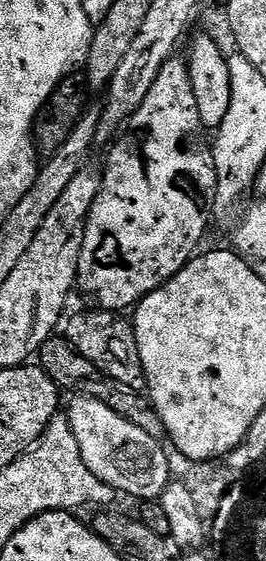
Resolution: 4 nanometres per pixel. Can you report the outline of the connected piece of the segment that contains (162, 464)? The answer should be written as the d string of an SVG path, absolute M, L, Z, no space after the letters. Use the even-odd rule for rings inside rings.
M78 395L75 398L75 401L70 405L68 420L70 430L73 431L80 443L80 455L84 459L84 463L88 463L88 471L92 471L92 475L96 475L101 481L117 489L119 494L126 496L127 493L130 497L138 497L139 502L161 498L162 493L172 482L169 467L170 453L167 450L162 450L161 443L137 420L120 415L112 407L108 407L95 397Z

